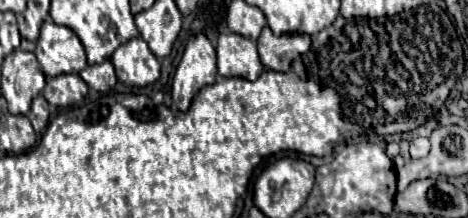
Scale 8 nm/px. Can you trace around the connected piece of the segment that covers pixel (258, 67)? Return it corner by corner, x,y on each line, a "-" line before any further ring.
221,34
217,44
217,68
221,76
257,80
263,72
263,64
257,54
257,44
241,34

